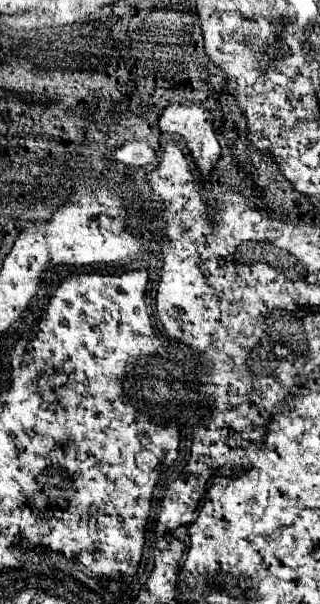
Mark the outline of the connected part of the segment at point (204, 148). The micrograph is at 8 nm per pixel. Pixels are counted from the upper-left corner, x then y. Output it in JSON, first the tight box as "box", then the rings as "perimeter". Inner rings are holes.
{"box":[159,105,221,179],"perimeter":[[[169,105],[159,117],[159,129],[163,135],[181,135],[195,157],[203,179],[211,177],[213,163],[219,159],[221,149],[213,129],[211,111],[205,105]]]}

